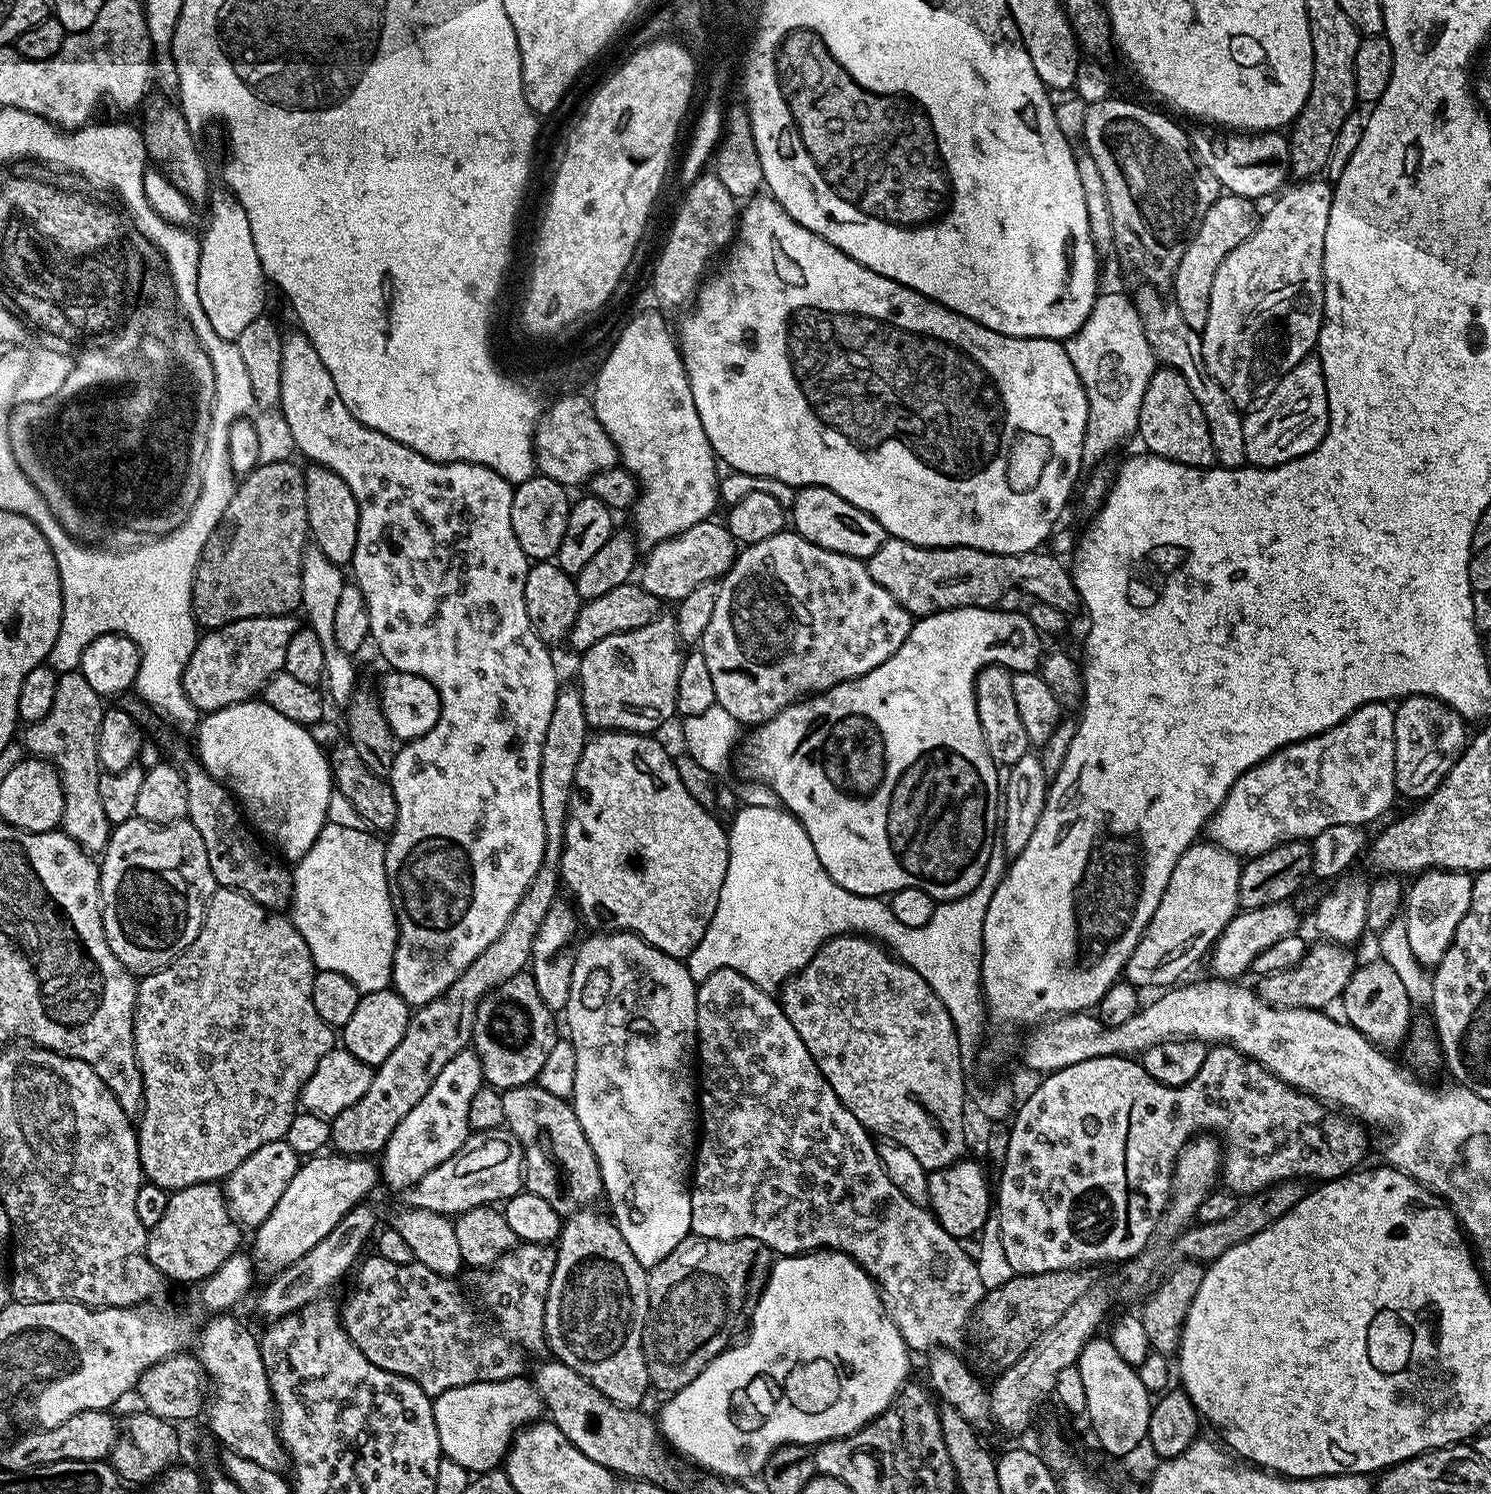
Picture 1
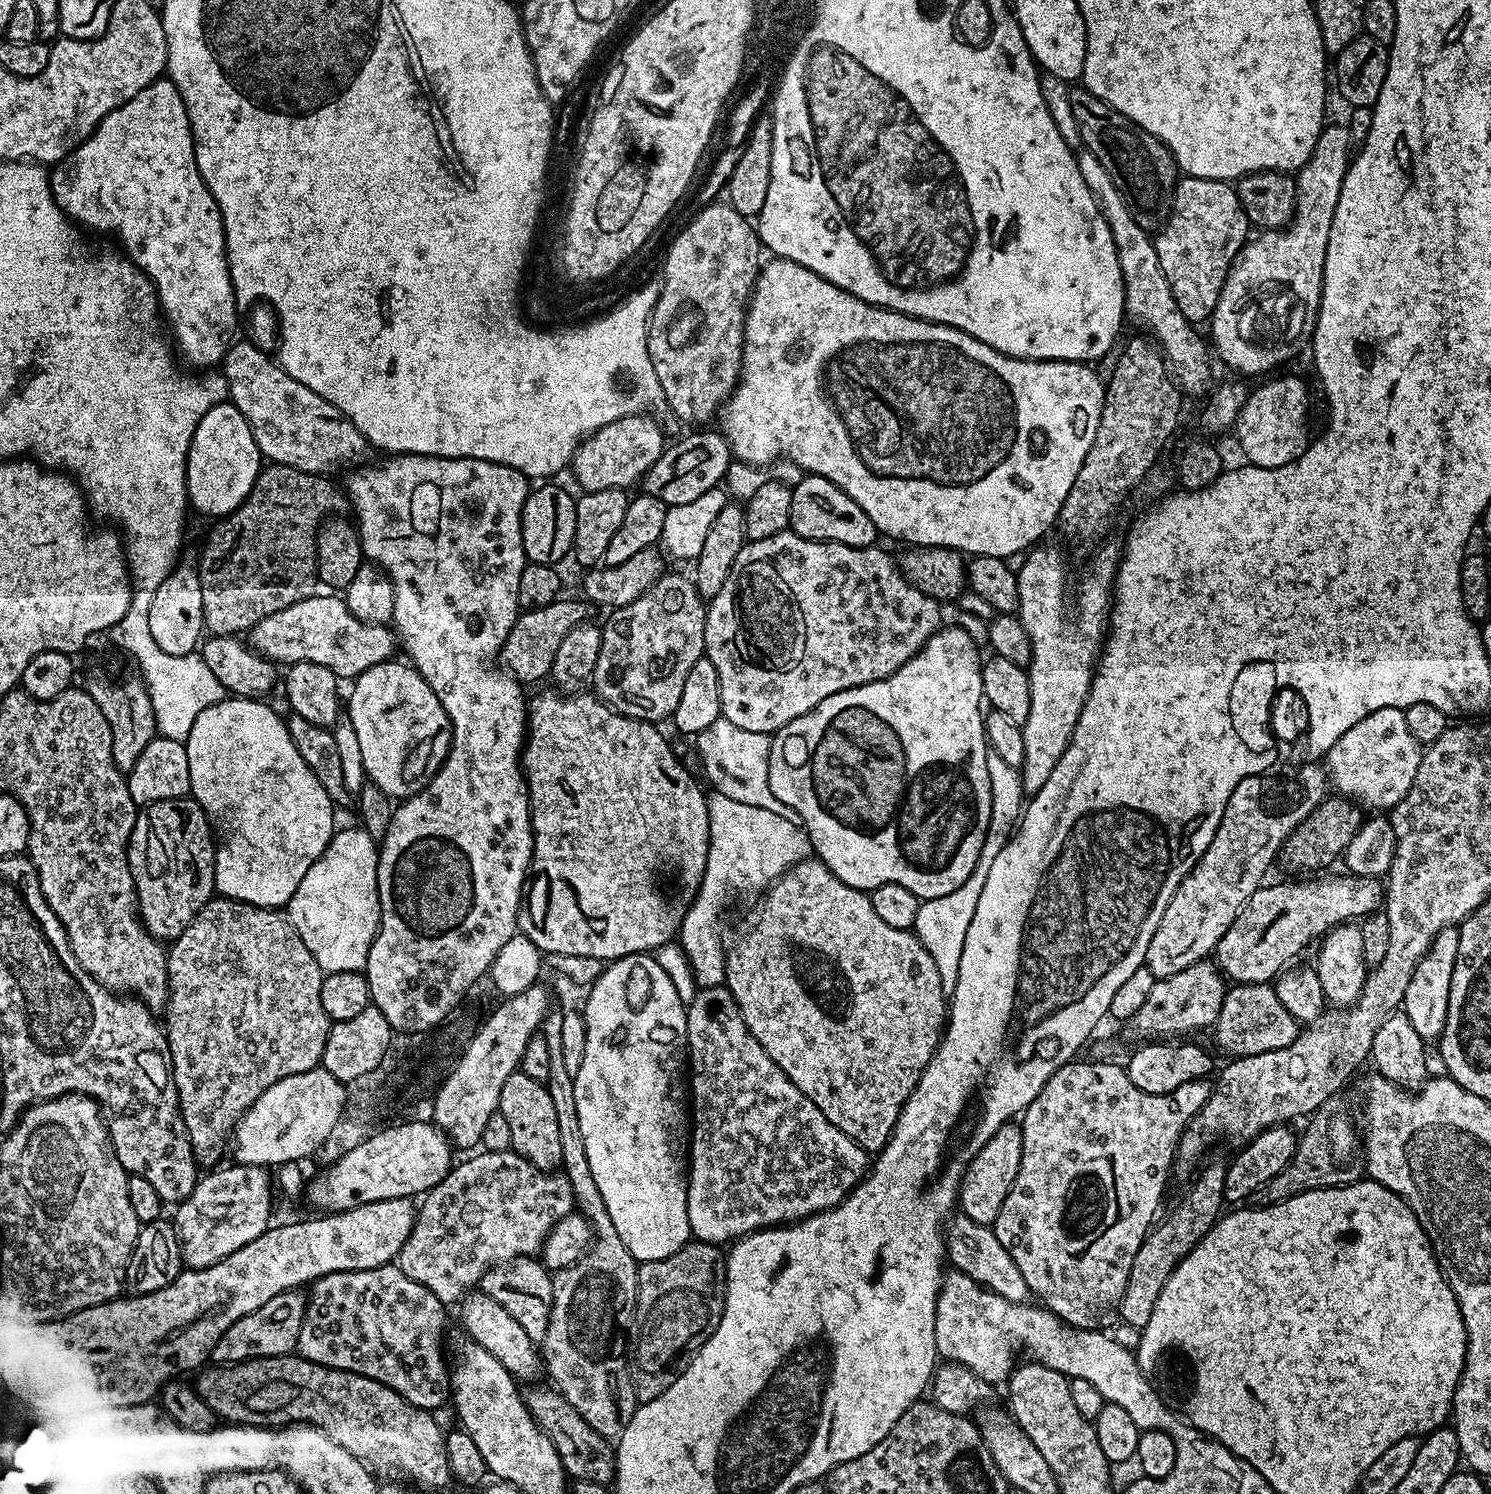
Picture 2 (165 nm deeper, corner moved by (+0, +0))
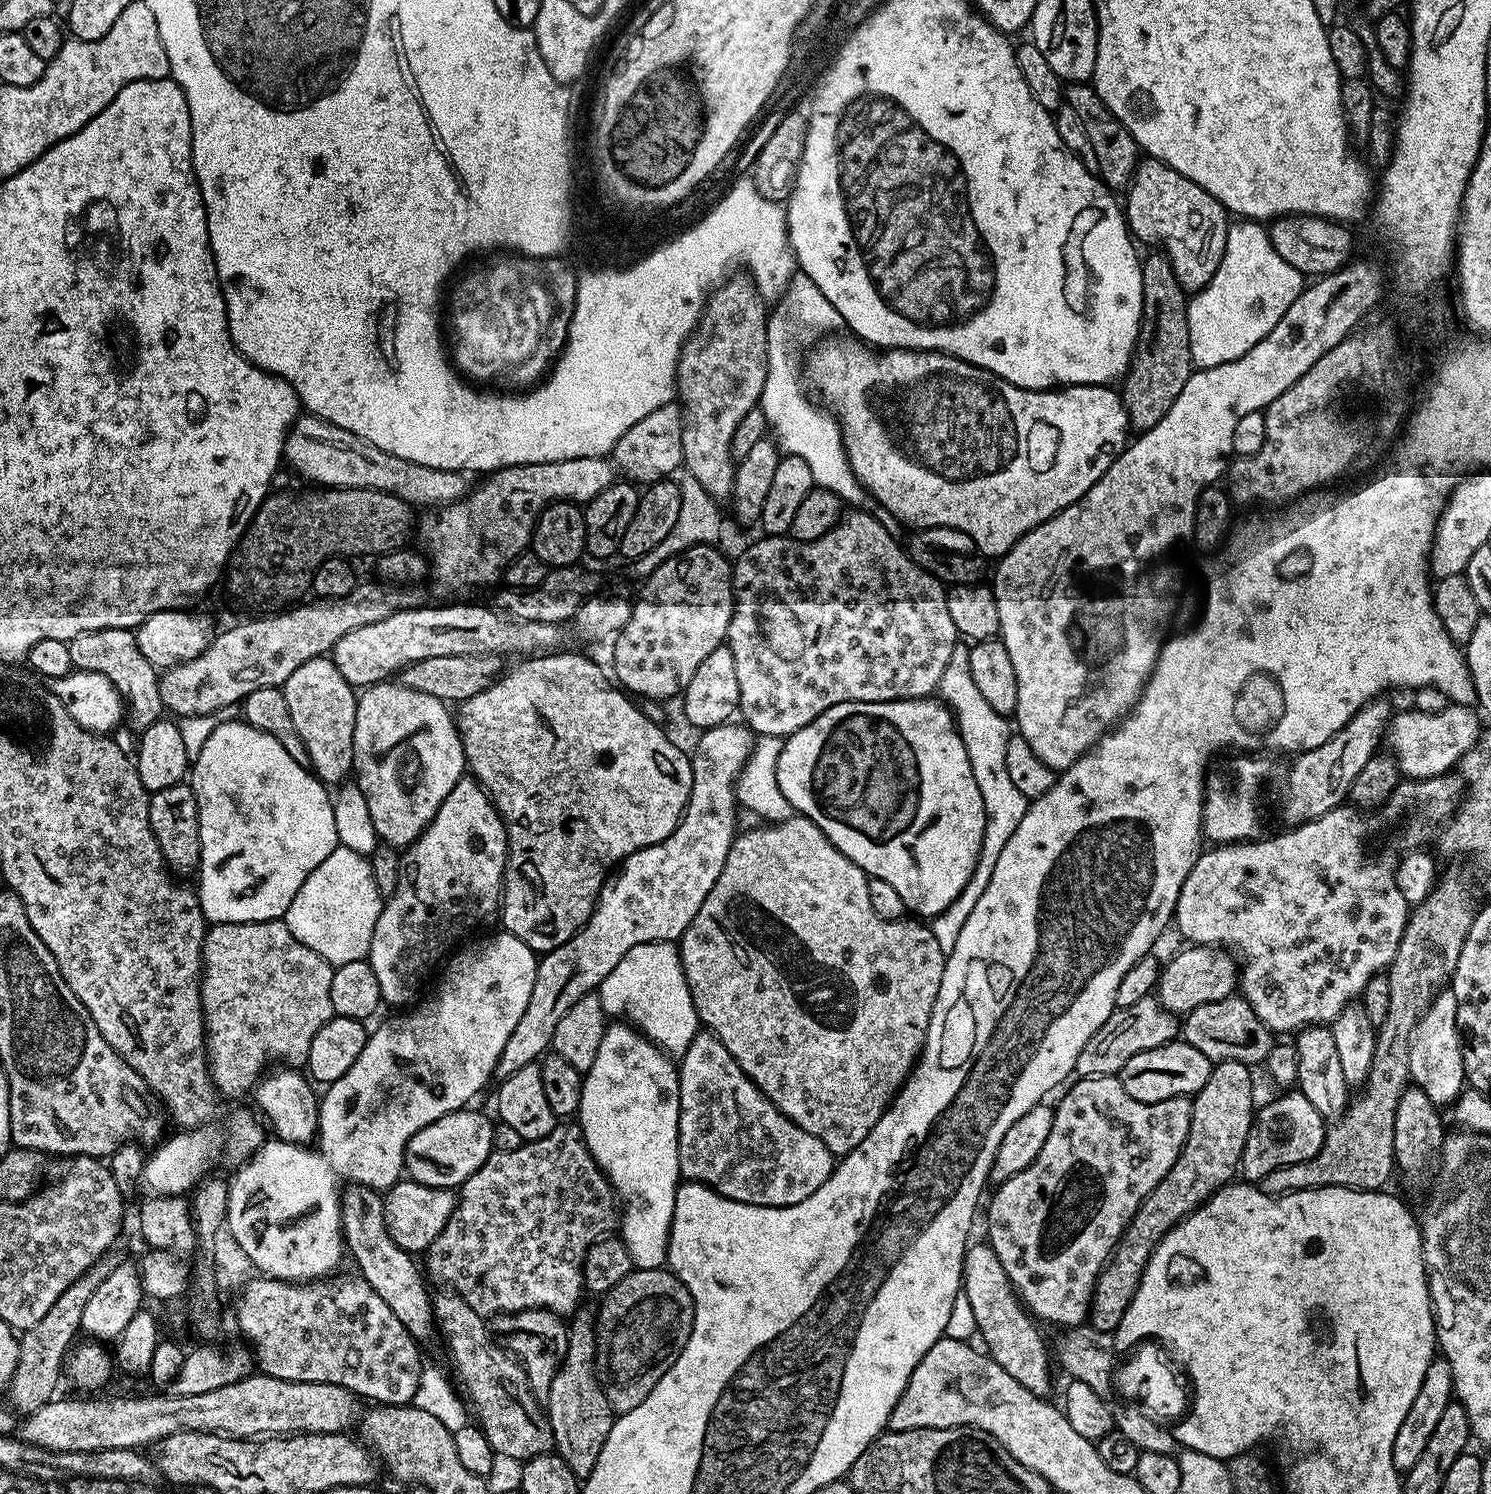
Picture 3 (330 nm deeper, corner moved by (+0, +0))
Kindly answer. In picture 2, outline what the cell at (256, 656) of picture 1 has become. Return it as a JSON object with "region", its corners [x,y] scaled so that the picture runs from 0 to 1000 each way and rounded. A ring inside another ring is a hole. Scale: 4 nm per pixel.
{"region":[[[213,398],[205,400],[203,403],[197,403],[197,406],[192,406],[192,408],[186,408],[186,411],[181,411],[181,414],[176,414],[168,421],[168,436],[173,436],[178,441],[188,446],[195,446],[200,443],[211,443],[213,446],[219,446],[226,454],[233,456],[238,456],[248,446],[254,446],[256,443],[264,441],[267,434],[267,426],[260,418],[246,418],[237,411],[232,406],[232,403],[225,398]]]}

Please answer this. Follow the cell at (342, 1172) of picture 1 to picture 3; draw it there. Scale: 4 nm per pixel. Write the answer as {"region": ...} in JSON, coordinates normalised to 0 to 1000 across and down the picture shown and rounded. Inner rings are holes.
{"region":[[[309,743],[302,744],[294,751],[288,751],[275,764],[271,770],[271,784],[273,789],[280,790],[289,795],[308,796],[309,793],[326,778],[326,775],[331,771],[330,756],[331,750],[327,750],[322,744]]]}

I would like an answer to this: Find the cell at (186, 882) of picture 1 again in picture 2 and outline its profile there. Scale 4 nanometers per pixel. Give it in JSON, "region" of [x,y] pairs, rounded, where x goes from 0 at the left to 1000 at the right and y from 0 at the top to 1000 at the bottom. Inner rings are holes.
{"region":[[[126,533],[103,537],[92,543],[90,556],[86,564],[86,576],[91,594],[91,606],[94,616],[97,622],[108,631],[119,629],[125,622],[125,620],[131,616],[135,606],[138,606],[138,604],[143,602],[145,597],[144,555],[133,537]]]}

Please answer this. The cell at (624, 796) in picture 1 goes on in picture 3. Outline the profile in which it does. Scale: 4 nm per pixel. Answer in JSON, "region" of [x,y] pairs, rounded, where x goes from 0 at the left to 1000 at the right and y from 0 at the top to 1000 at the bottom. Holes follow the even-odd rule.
{"region":[[[376,435],[371,436],[370,438],[359,438],[356,440],[351,440],[347,447],[343,447],[337,450],[335,454],[330,456],[330,459],[326,462],[323,462],[321,465],[318,465],[318,467],[311,469],[308,472],[309,477],[305,477],[304,481],[306,487],[309,489],[309,496],[311,500],[311,508],[313,514],[315,517],[321,523],[322,527],[325,528],[330,534],[330,537],[332,538],[335,544],[336,548],[338,549],[338,555],[341,559],[341,576],[338,578],[338,591],[337,592],[337,611],[338,610],[337,620],[341,624],[344,624],[347,628],[350,628],[350,631],[353,631],[353,633],[355,633],[357,637],[364,639],[370,637],[374,633],[377,633],[380,631],[385,624],[388,624],[391,621],[393,616],[396,614],[396,612],[400,608],[400,603],[402,601],[402,594],[406,590],[406,583],[405,580],[407,578],[410,580],[415,579],[416,575],[422,573],[423,571],[427,570],[429,568],[433,568],[437,565],[444,564],[449,560],[455,553],[456,547],[459,545],[459,541],[461,540],[461,535],[463,534],[463,529],[464,528],[464,509],[461,503],[458,503],[431,475],[429,474],[427,469],[423,465],[419,465],[410,454],[405,453],[405,450],[397,442],[394,442],[392,439],[388,439],[386,436],[376,436]]]}

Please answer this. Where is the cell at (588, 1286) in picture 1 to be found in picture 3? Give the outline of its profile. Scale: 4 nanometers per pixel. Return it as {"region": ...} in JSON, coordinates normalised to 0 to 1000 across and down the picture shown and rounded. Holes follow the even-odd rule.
{"region":[[[387,878],[383,882],[381,903],[366,935],[372,971],[388,989],[394,989],[398,984],[398,979],[401,979],[401,973],[404,973],[404,968],[406,968],[412,950],[409,938],[402,930],[402,924],[400,921],[400,885],[396,878],[392,878]]]}

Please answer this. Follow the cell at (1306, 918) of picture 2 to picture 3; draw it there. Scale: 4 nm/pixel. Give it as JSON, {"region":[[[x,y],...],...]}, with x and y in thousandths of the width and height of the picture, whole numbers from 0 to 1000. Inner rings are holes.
{"region":[[[794,633],[784,645],[779,647],[774,664],[782,677],[796,679],[809,671],[827,666],[830,661],[830,645],[826,637],[815,633]]]}

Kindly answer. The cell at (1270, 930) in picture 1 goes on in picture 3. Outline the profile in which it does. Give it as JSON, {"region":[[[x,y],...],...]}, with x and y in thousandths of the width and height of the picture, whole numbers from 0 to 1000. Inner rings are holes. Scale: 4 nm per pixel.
{"region":[[[771,668],[766,671],[761,671],[761,673],[748,675],[742,681],[742,684],[726,700],[723,705],[721,720],[726,722],[728,720],[748,720],[766,703],[774,703],[780,699],[784,699],[785,696],[789,695],[793,685],[789,678],[783,677],[777,671],[777,669]]]}

